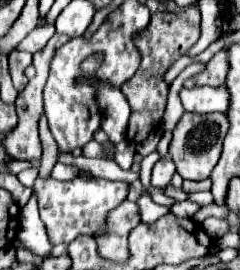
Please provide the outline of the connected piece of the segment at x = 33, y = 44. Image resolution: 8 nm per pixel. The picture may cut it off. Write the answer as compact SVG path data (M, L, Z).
M48 24L48 26L38 26L36 30L32 30L20 44L18 44L18 48L20 50L28 50L28 52L38 52L46 42L48 42L48 38L54 34L56 30L54 30L54 26L52 24Z

